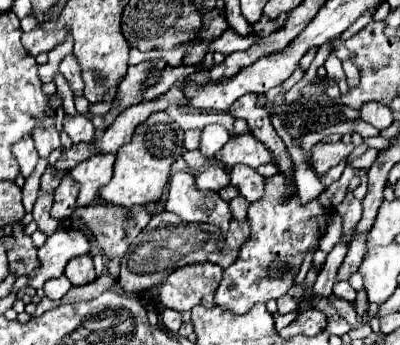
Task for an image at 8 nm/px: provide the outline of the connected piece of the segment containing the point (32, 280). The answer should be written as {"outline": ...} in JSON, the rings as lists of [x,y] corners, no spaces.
{"outline":[[[58,228],[52,236],[48,236],[44,246],[38,248],[40,268],[36,270],[34,276],[28,278],[28,286],[32,286],[34,290],[42,288],[46,280],[62,276],[66,264],[72,258],[88,252],[90,252],[90,242],[82,230]]]}

